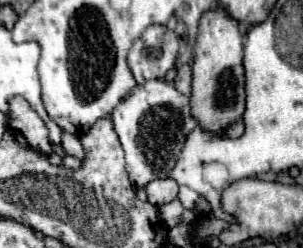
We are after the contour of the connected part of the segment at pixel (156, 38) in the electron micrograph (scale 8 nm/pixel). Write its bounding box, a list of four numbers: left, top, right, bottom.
[128,24,180,84]

